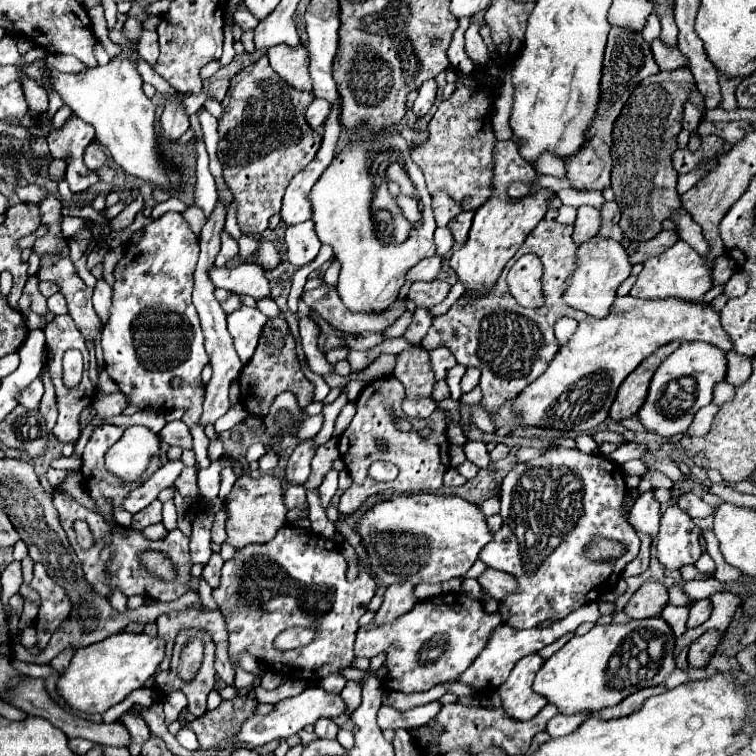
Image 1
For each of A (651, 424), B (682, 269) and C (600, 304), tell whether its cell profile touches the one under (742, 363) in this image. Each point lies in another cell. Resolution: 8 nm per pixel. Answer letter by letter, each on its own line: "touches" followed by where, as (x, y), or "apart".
A: touches (726, 365)
B: apart
C: apart

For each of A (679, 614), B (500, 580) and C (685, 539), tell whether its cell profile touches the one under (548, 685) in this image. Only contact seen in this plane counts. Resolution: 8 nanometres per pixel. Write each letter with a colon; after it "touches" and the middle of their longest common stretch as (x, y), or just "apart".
A: touches (668, 626)
B: apart
C: apart

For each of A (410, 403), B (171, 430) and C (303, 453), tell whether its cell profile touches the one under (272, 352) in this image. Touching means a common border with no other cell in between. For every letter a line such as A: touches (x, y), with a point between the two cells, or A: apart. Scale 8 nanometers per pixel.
A: apart
B: apart
C: apart

